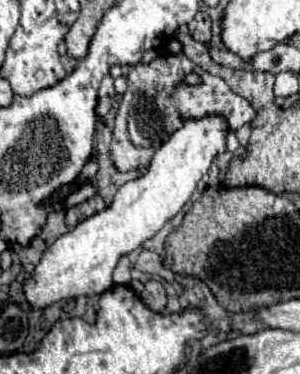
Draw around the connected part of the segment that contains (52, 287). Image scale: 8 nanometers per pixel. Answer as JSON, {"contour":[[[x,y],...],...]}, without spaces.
{"contour":[[[204,116],[188,120],[176,130],[154,154],[148,170],[126,184],[122,184],[108,208],[82,220],[74,230],[58,236],[50,244],[32,276],[24,280],[22,294],[32,310],[44,310],[58,300],[102,294],[112,286],[112,272],[122,254],[152,238],[182,206],[192,198],[196,184],[208,172],[216,154],[224,152],[224,136],[228,124],[220,116]]]}

